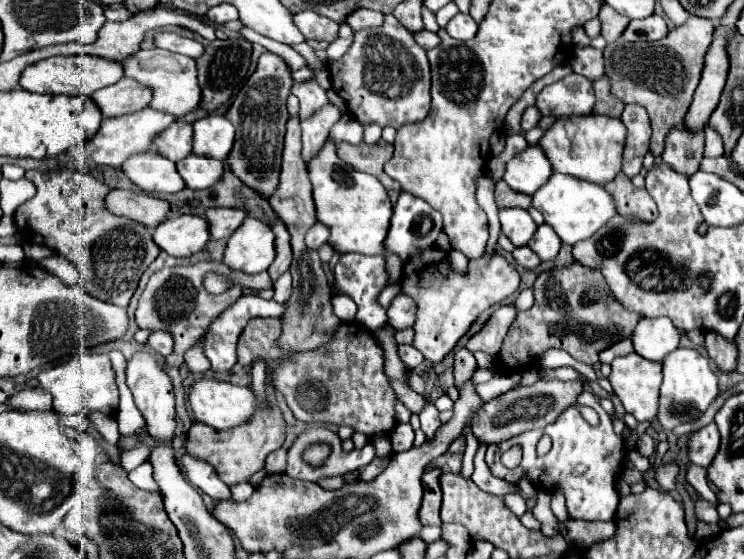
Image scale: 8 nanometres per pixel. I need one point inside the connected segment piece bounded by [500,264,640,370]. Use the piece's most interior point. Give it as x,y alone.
573,309

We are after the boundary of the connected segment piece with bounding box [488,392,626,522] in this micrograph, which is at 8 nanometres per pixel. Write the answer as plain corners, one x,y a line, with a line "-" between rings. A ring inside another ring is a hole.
582,392
576,400
574,406
570,406
568,410
564,410
560,414
560,418
546,426
544,430
530,430
520,434
518,438
510,438
498,444
490,444
488,446
488,466
490,472
502,480
508,482
518,482
522,474
528,476
528,480
534,486
540,486
544,490
552,490
552,488
562,488
564,496
566,496
566,508
570,518
574,520
614,520
616,514
616,506
620,502
620,496
616,492
616,472
620,472
620,466
624,462
624,442
614,434
612,430
612,420
610,416
602,410
600,400
590,394
590,392
-
580,406
590,406
598,412
600,422
598,426
590,426
582,414
580,414
-
542,434
548,434
552,438
552,450
543,456
539,456
536,451
536,445
-
514,444
520,444
524,448
522,454
522,462
516,468
506,468
500,458
506,450
510,450

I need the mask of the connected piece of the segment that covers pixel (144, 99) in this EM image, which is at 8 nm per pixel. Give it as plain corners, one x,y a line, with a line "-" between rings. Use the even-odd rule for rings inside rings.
122,78
120,82
92,94
92,100
104,116
112,118
146,108
152,100
152,90
140,82
134,82
134,78

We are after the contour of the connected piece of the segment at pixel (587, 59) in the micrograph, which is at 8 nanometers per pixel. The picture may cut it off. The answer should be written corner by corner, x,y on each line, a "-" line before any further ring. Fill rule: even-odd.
592,46
586,48
576,48
574,58
572,58
572,70
576,74
586,76
588,80
596,80
604,76
604,58
602,50
596,50

